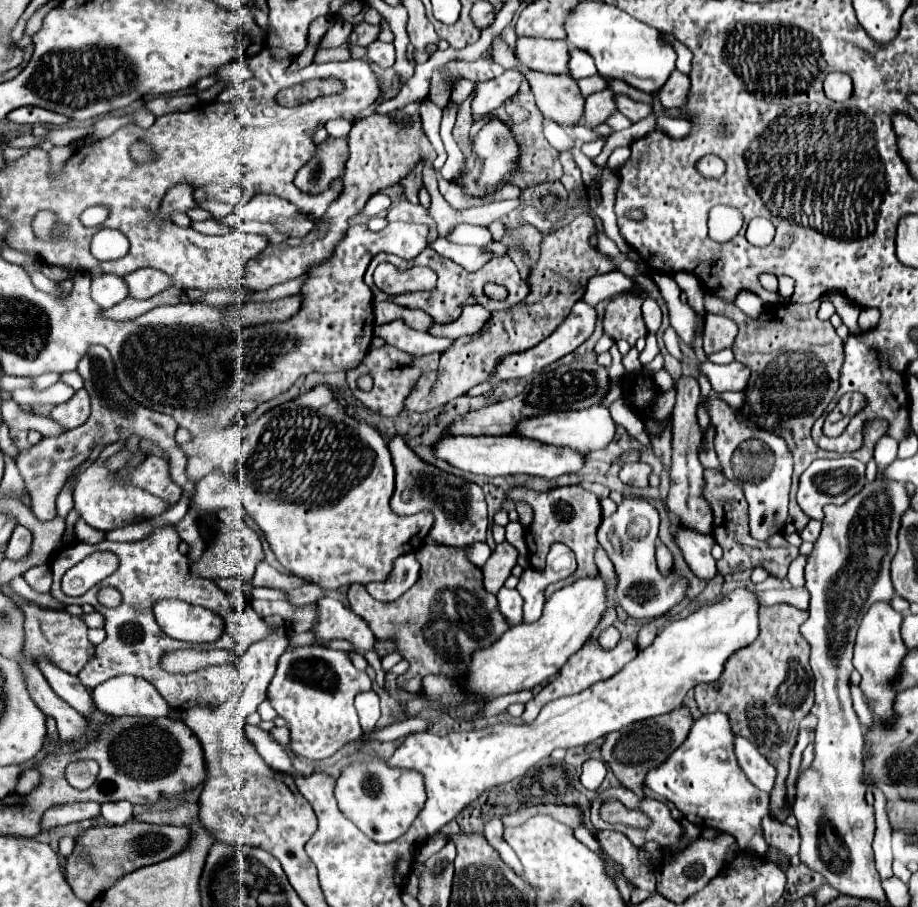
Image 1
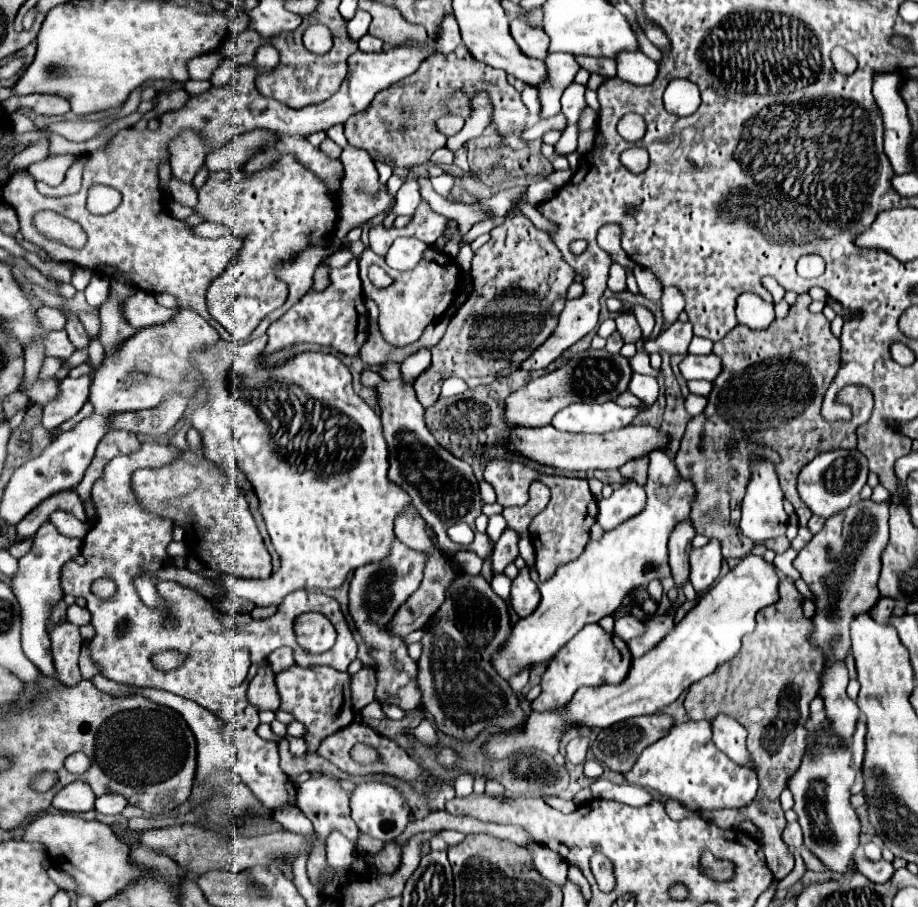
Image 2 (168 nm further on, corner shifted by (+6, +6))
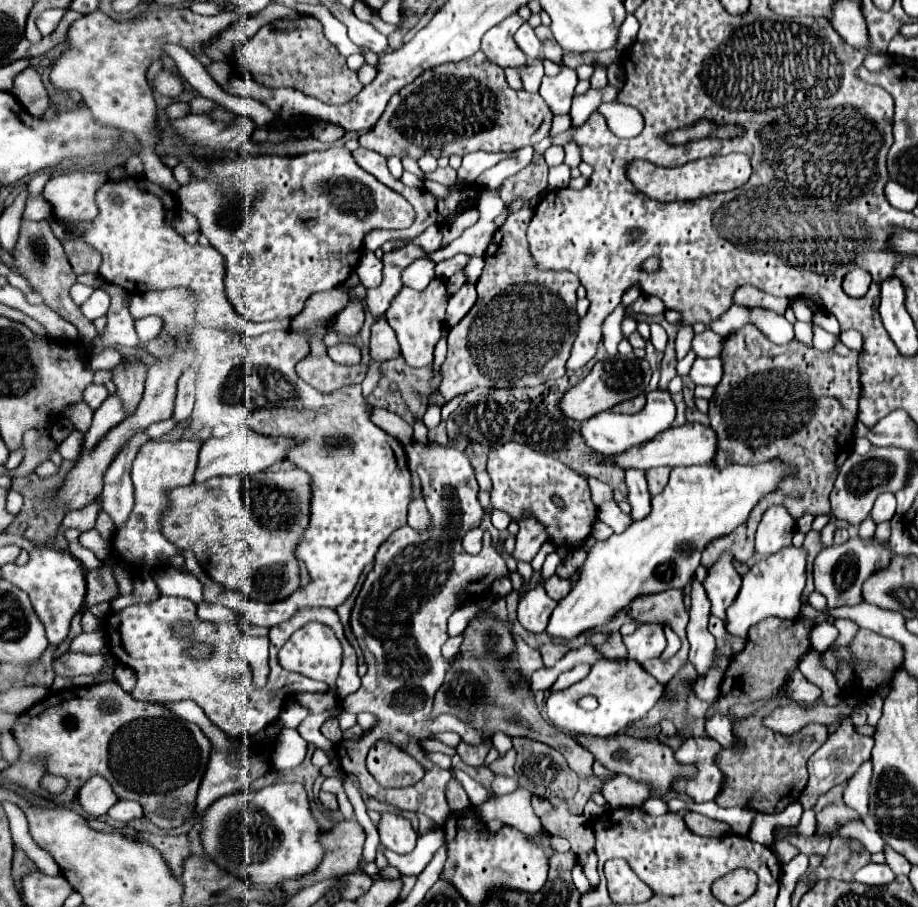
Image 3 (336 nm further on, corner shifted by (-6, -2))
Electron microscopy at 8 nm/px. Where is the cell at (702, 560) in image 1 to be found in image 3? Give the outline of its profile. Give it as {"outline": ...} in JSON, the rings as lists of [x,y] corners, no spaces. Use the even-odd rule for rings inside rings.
{"outline":[[[720,554],[716,564],[708,568],[704,588],[712,602],[712,614],[724,620],[724,610],[728,608],[728,604],[732,604],[736,592],[740,590],[740,576],[734,570],[730,554]]]}

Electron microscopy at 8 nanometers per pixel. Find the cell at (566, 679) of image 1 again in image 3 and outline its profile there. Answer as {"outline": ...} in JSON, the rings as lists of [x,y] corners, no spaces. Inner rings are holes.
{"outline":[[[598,660],[586,678],[572,684],[570,688],[562,692],[552,692],[546,702],[546,714],[550,722],[564,730],[564,732],[576,732],[582,736],[598,736],[608,738],[614,736],[618,730],[628,726],[630,722],[640,720],[664,694],[664,686],[650,676],[636,660]],[[586,694],[592,694],[598,698],[598,708],[594,712],[586,712],[578,706],[578,700]]]}

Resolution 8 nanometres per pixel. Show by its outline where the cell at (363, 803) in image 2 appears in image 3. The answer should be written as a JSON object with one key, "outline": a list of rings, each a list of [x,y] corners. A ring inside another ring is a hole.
{"outline":[[[388,812],[380,814],[378,834],[380,834],[380,844],[398,854],[412,852],[418,838],[418,832],[412,828],[412,822],[408,818]]]}

